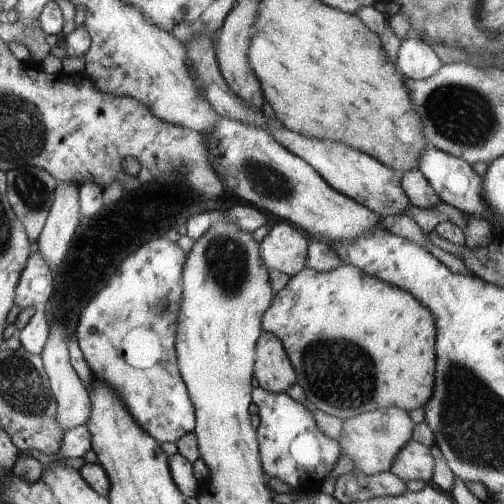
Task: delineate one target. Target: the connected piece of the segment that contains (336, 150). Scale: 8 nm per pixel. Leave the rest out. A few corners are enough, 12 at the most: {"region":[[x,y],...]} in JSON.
{"region":[[267,130],[332,188],[381,217],[411,200],[400,172],[338,142]]}

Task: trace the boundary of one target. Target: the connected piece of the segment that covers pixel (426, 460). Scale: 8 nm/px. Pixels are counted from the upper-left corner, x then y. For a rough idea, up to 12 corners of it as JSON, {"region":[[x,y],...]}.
{"region":[[408,441],[389,471],[405,483],[430,484],[434,472],[430,447]]}

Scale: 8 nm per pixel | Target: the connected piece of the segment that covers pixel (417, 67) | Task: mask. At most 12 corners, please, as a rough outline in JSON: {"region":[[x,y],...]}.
{"region":[[401,41],[395,65],[406,79],[432,76],[443,62],[428,43]]}

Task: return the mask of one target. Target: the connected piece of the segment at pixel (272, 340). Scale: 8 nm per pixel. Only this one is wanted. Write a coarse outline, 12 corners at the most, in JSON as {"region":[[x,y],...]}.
{"region":[[262,331],[253,375],[259,387],[286,393],[297,374],[280,339]]}

